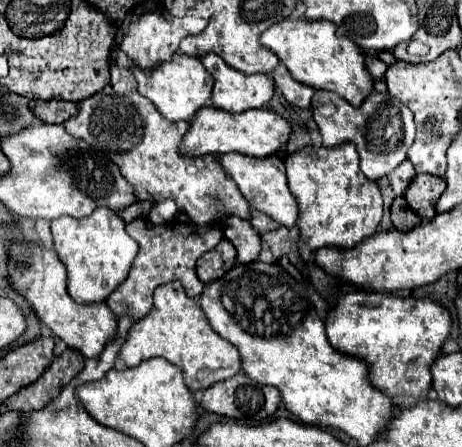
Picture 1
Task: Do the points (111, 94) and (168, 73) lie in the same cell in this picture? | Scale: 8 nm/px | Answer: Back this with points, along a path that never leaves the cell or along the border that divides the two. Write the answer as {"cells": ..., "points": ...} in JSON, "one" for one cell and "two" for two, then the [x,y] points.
{"cells":"two","points":[[130,70],[131,74],[135,77],[138,93],[147,97],[148,101],[151,101],[166,119],[175,122],[181,120],[189,122]]}

